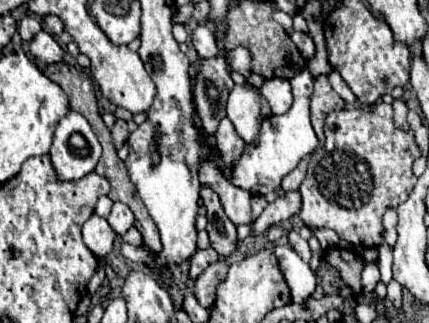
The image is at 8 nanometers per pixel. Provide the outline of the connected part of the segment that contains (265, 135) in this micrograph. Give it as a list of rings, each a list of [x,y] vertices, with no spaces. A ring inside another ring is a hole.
[[[307,68],[291,80],[291,88],[295,92],[295,102],[289,108],[289,112],[283,116],[273,116],[273,118],[263,120],[257,142],[245,146],[245,152],[241,154],[237,164],[231,164],[233,172],[225,170],[225,164],[221,166],[221,172],[229,176],[231,184],[235,182],[239,188],[247,190],[253,196],[265,196],[267,192],[277,188],[281,184],[281,178],[289,174],[303,156],[311,154],[317,148],[317,136],[309,122],[309,98],[311,98],[313,80]]]

